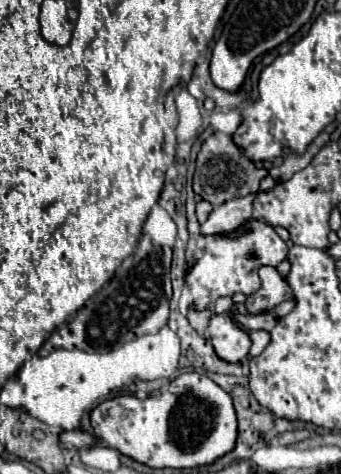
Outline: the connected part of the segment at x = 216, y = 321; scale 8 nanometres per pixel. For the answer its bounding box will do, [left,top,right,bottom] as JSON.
[208,314,250,362]

